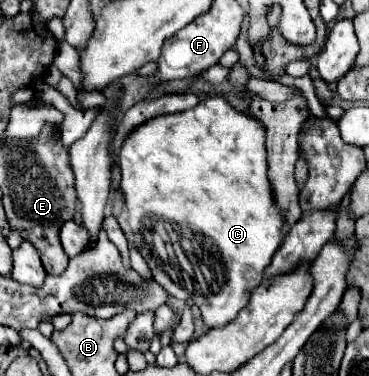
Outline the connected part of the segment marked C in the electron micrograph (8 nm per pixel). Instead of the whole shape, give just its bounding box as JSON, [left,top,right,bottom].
[118,95,282,327]

